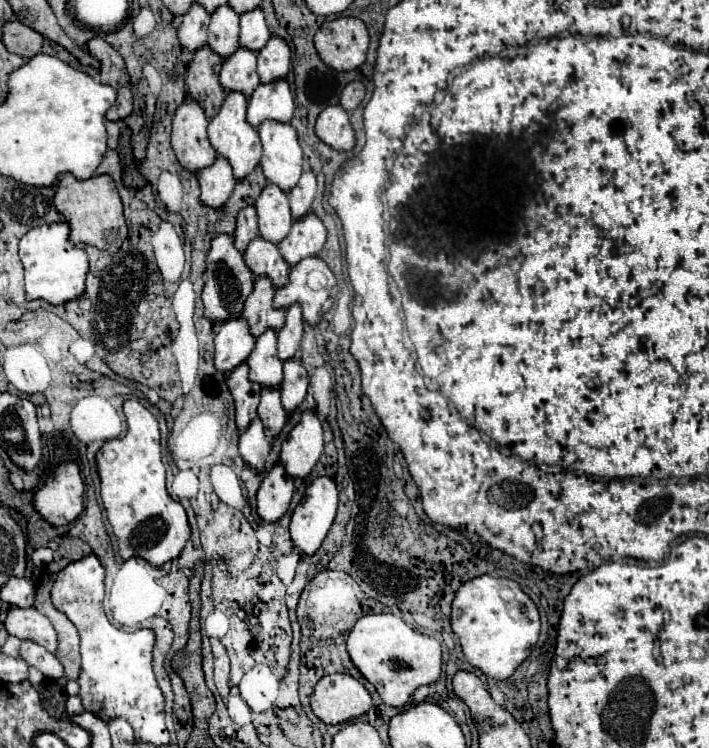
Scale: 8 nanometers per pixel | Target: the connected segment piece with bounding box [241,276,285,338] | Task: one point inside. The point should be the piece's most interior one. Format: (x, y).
(259, 312)

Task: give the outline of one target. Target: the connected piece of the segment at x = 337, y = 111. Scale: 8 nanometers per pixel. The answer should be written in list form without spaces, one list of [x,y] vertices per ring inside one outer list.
[[[329,106],[319,114],[315,134],[333,150],[353,150],[355,146],[355,134],[349,122],[349,114],[341,106]]]

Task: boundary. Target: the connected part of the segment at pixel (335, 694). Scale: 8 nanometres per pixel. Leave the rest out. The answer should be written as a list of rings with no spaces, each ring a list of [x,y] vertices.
[[[329,674],[317,682],[311,708],[323,724],[341,724],[363,716],[373,706],[367,688],[349,674]]]

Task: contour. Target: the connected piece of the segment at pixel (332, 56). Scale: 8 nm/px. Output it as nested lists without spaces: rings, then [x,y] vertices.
[[[335,18],[321,24],[315,34],[319,58],[337,72],[349,72],[365,62],[369,34],[359,18]]]

